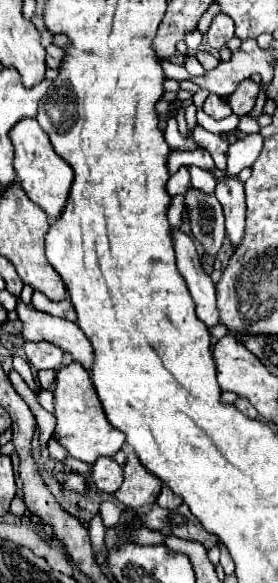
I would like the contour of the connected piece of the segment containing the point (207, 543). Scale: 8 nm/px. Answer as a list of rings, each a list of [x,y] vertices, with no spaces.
[[[154,504],[150,508],[150,512],[146,510],[144,514],[138,516],[138,520],[142,520],[144,526],[158,530],[162,534],[172,534],[184,540],[192,540],[192,542],[200,542],[206,550],[210,550],[212,546],[218,544],[218,536],[206,532],[202,528],[202,524],[198,524],[198,518],[192,516],[192,512],[186,508],[186,504],[182,504],[176,510],[166,510],[160,508],[158,504]]]

